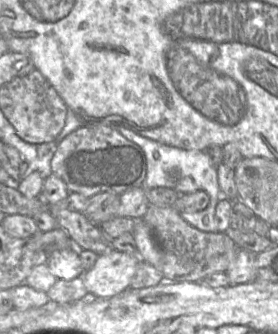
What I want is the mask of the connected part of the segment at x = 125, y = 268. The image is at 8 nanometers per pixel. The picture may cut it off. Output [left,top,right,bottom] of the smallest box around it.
[79,249,140,297]

